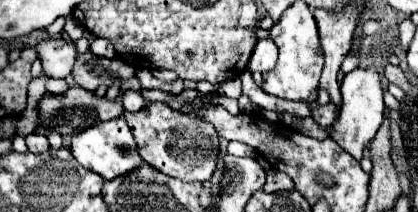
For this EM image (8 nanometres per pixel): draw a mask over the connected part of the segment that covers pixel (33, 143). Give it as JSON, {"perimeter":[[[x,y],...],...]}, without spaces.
{"perimeter":[[[29,134],[25,140],[27,140],[27,146],[29,146],[29,152],[33,152],[33,154],[43,154],[43,152],[49,150],[49,142],[41,134]]]}

